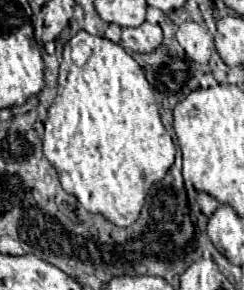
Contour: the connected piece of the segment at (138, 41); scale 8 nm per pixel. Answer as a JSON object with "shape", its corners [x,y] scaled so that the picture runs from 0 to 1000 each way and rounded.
{"shape":[[[590,72],[574,93],[508,93],[500,100],[500,141],[492,155],[516,176],[557,183],[615,183],[664,148],[664,100],[648,86],[623,86]]]}

